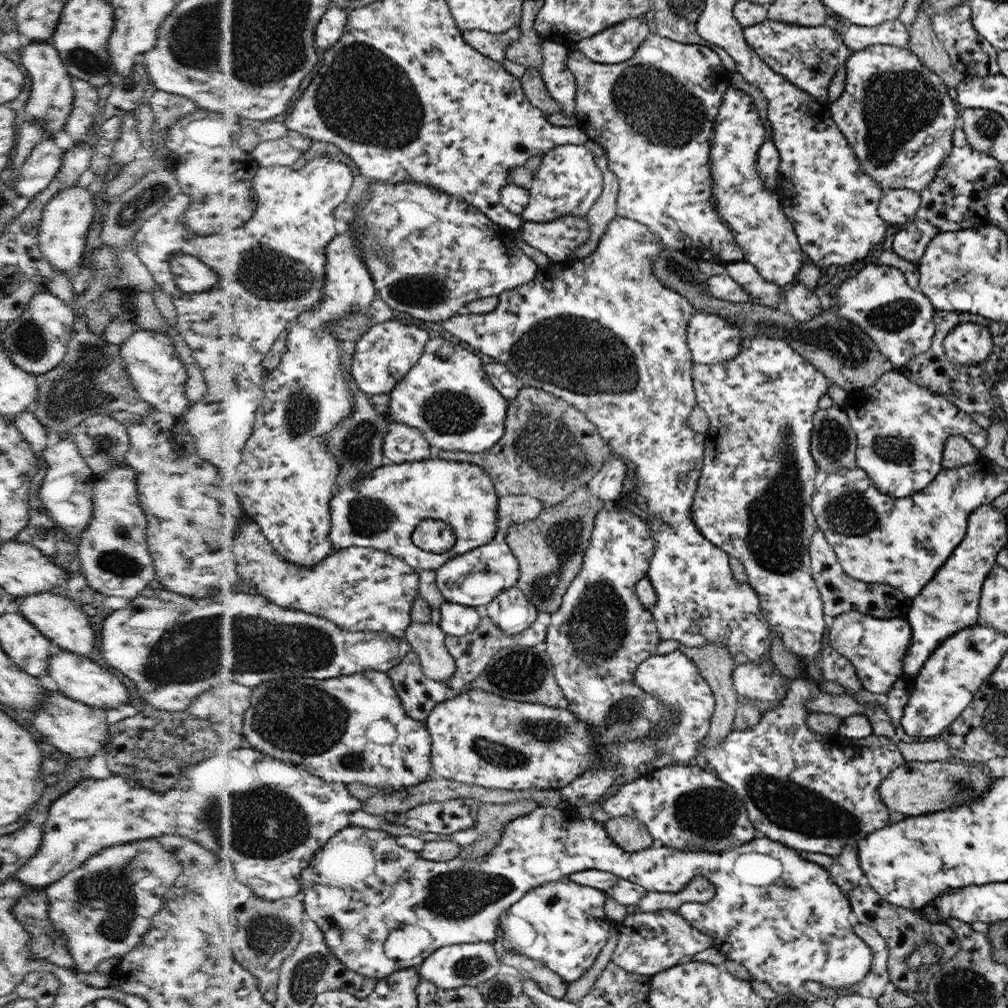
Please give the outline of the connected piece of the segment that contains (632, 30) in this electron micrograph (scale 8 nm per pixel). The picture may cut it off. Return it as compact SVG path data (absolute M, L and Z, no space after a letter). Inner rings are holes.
M646 15L626 19L618 25L614 25L610 29L606 29L602 33L595 34L593 37L582 39L577 44L578 51L585 54L589 59L593 59L594 62L604 64L624 62L634 56L634 53L636 53L637 49L640 48L641 42L645 40L648 34L650 34L648 26L644 24L646 21Z

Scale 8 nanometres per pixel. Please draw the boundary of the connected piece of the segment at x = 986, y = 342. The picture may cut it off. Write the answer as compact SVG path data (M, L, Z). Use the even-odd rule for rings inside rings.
M976 322L958 324L945 338L946 354L963 365L974 365L990 358L993 333L989 327Z

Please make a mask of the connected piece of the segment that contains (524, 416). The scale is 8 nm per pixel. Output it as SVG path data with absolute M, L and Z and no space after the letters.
M524 386L522 390L517 394L513 399L509 399L508 414L505 418L505 434L501 438L501 441L494 445L492 449L484 451L481 453L466 453L458 451L444 451L440 453L440 457L449 461L456 462L466 462L469 460L472 464L483 467L489 477L493 479L494 485L496 486L497 494L501 497L506 496L518 496L522 495L531 495L532 498L538 499L541 502L542 507L551 507L557 505L559 502L565 500L574 490L585 486L585 483L592 481L594 477L600 472L602 465L605 464L606 459L611 456L613 452L613 447L611 447L606 440L602 439L601 433L598 430L597 426L594 426L593 422L590 422L587 418L587 415L578 410L577 407L572 406L569 402L566 402L563 398L560 398L558 395L550 394L545 390L540 390L538 387Z

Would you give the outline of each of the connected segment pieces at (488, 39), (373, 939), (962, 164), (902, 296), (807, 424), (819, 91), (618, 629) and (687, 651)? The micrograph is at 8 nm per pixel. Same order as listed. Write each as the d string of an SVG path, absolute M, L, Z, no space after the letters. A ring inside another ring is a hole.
M518 25L505 33L494 34L484 30L465 30L465 38L474 50L481 51L488 58L502 63L505 59L504 51L511 42L518 40L520 31Z
M539 806L530 814L509 822L489 855L477 860L461 855L451 861L431 861L420 852L408 850L399 838L382 829L350 826L321 848L314 862L302 873L302 898L308 917L325 932L334 954L352 970L382 980L402 969L418 968L418 964L442 947L493 942L497 938L502 914L526 893L583 870L611 872L647 891L668 893L680 892L694 877L707 878L715 886L712 900L684 903L676 912L697 930L712 936L713 947L721 954L745 966L752 979L766 982L778 995L796 992L808 981L844 992L864 980L872 968L872 948L857 935L848 921L852 909L847 894L833 881L829 869L808 861L797 850L763 837L753 838L745 845L722 853L683 851L659 843L631 853L613 841L603 822L582 819L575 811L563 811L552 806ZM396 926L410 926L410 930L412 926L428 926L432 948L414 960L390 958L386 954L386 942L392 932L396 932Z
M962 127L954 131L954 146L945 164L938 170L937 177L929 188L919 192L921 209L908 225L897 229L891 238L892 250L910 262L918 262L925 254L930 242L938 234L982 227L988 223L988 199L994 184L1004 178L1004 164L992 155L984 154L970 145Z
M871 263L853 277L842 277L836 285L831 304L835 314L861 326L899 370L912 357L928 352L932 346L936 334L933 321L936 308L920 290L909 285L905 273L896 266Z
M763 334L744 338L738 357L718 364L694 364L692 373L697 404L705 410L709 420L704 468L693 498L693 521L704 538L744 565L748 583L757 591L769 625L773 626L786 650L798 657L799 678L818 685L819 682L808 678L806 666L812 661L818 664L818 658L822 658L824 632L829 620L812 575L809 555L810 541L818 531L817 517L812 509L817 465L812 455L812 436L814 413L828 390L827 375L798 354L786 339Z
M766 19L764 22L745 27L744 35L749 45L769 67L824 103L829 97L829 84L836 69L844 65L853 52L845 45L842 34L838 34L837 30L826 24L808 27Z
M603 508L596 518L581 572L565 593L561 608L550 617L545 644L546 652L554 654L553 674L558 674L558 687L566 690L570 712L593 727L601 746L645 738L655 732L664 716L662 702L642 690L636 682L638 667L649 657L657 655L660 645L656 619L642 606L636 591L637 582L648 576L648 564L651 564L655 552L656 542L647 519L642 520L628 509Z
M710 644L710 646L704 646L704 648L681 646L679 650L698 668L700 675L710 686L710 689L712 689L716 702L714 714L710 720L708 744L721 743L721 740L733 730L735 713L739 706L739 696L736 690L734 690L732 681L732 672L734 672L736 666L734 660L732 660L732 656L728 654L728 650L726 650L724 646L720 646L720 644Z

